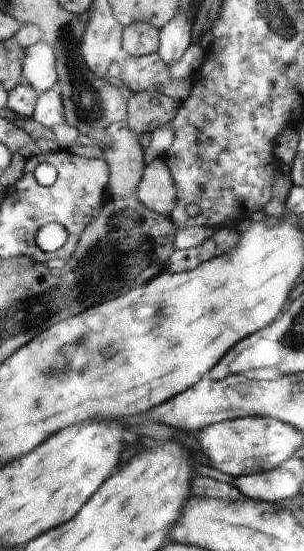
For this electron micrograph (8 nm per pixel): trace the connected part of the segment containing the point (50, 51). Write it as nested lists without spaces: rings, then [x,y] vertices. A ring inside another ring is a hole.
[[[39,43],[27,51],[25,77],[39,93],[45,93],[60,83],[60,73],[57,73],[57,55],[53,45]]]

